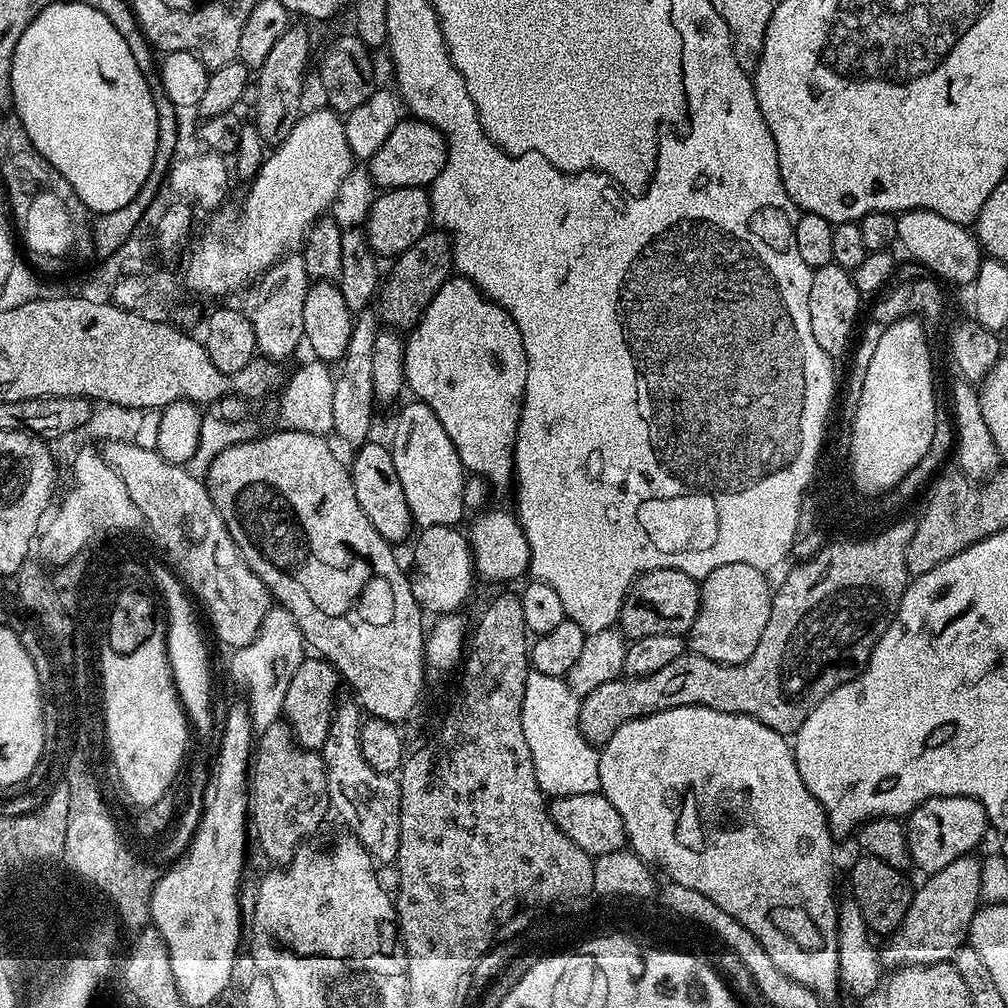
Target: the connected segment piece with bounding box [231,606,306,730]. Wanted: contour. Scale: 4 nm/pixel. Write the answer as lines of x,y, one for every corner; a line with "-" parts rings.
279,606
269,607
266,618
262,618
262,626
258,634
244,648
237,648
232,655
232,676
244,687
248,695
246,707
252,727
263,730
270,726
270,722
281,717
284,711
284,699
286,698
286,686
290,686
290,678
294,678
294,670
306,658
306,645
304,635
294,622
290,610

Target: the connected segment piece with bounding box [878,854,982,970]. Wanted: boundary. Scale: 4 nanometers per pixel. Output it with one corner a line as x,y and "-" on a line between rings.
969,854
950,862
950,866
940,872
931,873
925,879
928,881
913,891
910,910
904,921
885,939
888,941
884,949
879,949
881,965
888,970
899,970
909,968
911,964
942,964
951,961
956,951
965,947
970,922
982,904
980,870
981,861

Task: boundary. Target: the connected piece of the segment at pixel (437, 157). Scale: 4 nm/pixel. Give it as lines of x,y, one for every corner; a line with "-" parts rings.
404,118
394,126
394,130
390,130
390,138
386,138
386,142
378,146
378,152
367,161
366,172
371,177
371,183
380,190
424,188
436,181
446,161
448,145
444,142
444,133
433,124
427,124
425,120

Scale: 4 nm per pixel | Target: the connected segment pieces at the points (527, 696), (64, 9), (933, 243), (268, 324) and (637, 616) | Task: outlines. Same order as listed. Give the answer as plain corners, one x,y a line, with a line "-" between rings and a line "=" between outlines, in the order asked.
529,671
528,677
524,680
524,700
520,704
520,721
522,722
522,730
526,734
526,746
530,746
530,758
534,762
534,774
536,781
540,784
541,792
549,797
569,796
570,794
590,794
591,792
600,791
600,752
593,745
589,744
588,740
576,725
578,718
578,710
580,709
580,700
575,692
568,687
567,683
559,676
547,676
541,672
=
53,2
43,12
37,14
22,34
12,56
12,103
15,115
19,116
22,126
26,126
26,134
30,134
30,142
41,154
48,159
70,182
70,186
76,191
77,198
89,213
108,213
120,210
122,206
134,200
142,184
146,182
146,176
150,174
151,164
154,162
154,150
158,146
158,110
154,110
154,98
150,98
150,86
146,86
146,78
142,78
142,70
138,70
138,62
134,62
134,54
130,54
130,46
126,46
126,38
114,30
112,20
106,14
102,14
96,8
88,5
80,5
77,2
71,4
59,4
=
916,208
913,212
899,213
896,216
896,225
899,247
904,247
918,263
925,264
933,277
941,281
949,280
952,284
965,284
965,286
976,283
982,249
980,241
965,225
950,222
950,218
942,218
942,214
934,214
921,208
=
290,252
280,257
259,277
256,292
252,296
252,325
259,353
273,362
281,362
304,340
302,306
308,293
310,277
305,268
303,253
=
652,568
632,582
620,606
618,627
629,641
649,634
684,634
698,614
700,584
677,568

